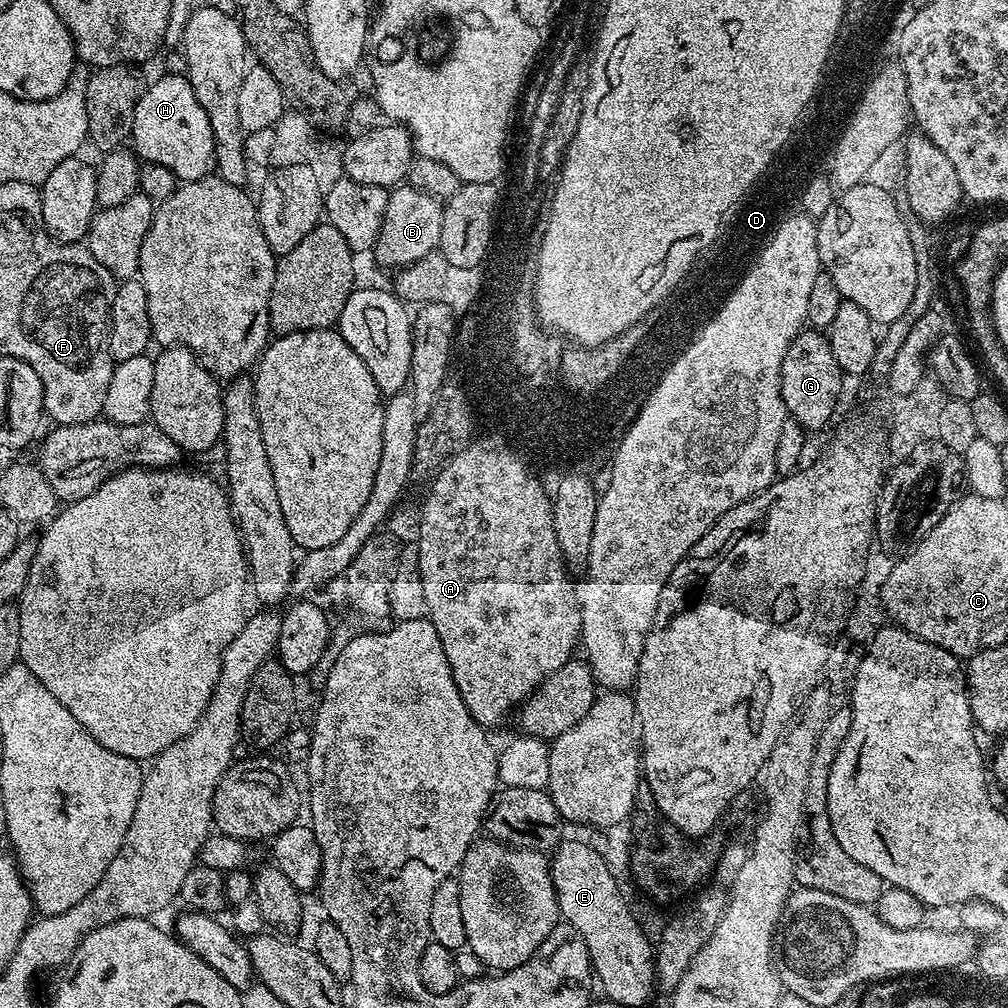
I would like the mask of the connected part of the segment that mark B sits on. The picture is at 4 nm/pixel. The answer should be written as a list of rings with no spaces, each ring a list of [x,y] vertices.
[[[405,182],[389,191],[386,202],[386,218],[382,218],[382,230],[378,230],[374,257],[384,268],[399,270],[407,264],[426,258],[426,254],[437,251],[442,234],[444,204],[435,196]]]

